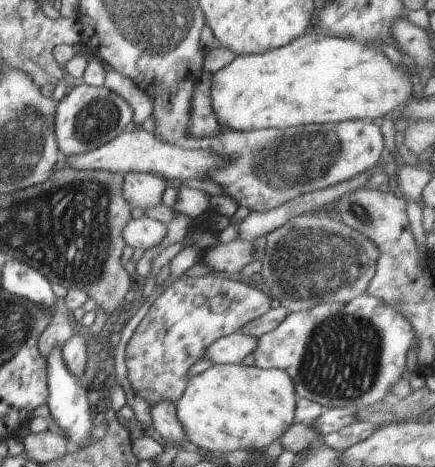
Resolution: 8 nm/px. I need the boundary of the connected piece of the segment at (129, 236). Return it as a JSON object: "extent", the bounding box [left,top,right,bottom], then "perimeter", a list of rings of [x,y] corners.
{"extent":[123,216,168,249],"perimeter":[[[142,216],[140,219],[131,219],[123,229],[123,238],[126,245],[134,249],[150,249],[158,245],[166,237],[168,228],[165,223]]]}

